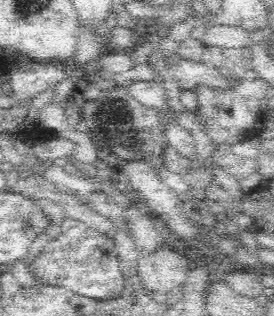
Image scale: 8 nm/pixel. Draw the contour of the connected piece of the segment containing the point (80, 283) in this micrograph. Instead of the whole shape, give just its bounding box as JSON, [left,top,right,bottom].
[26,212,124,299]

